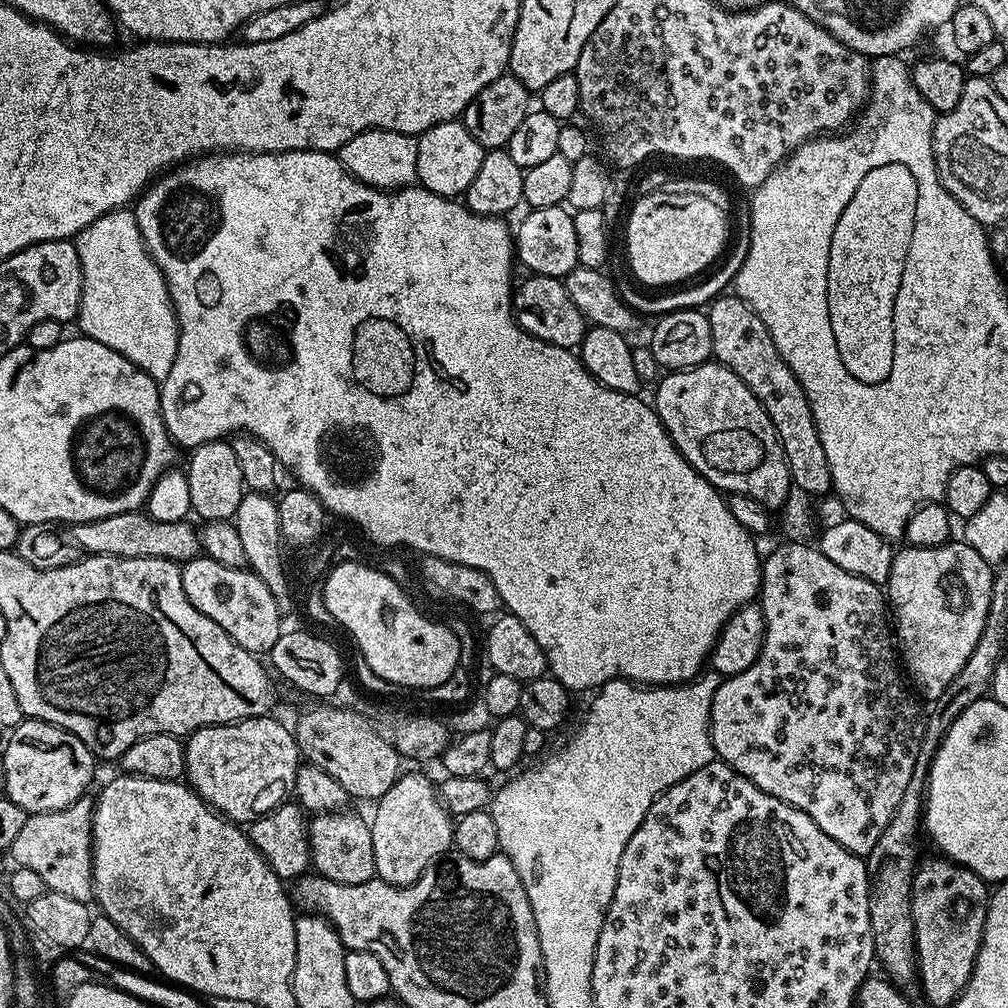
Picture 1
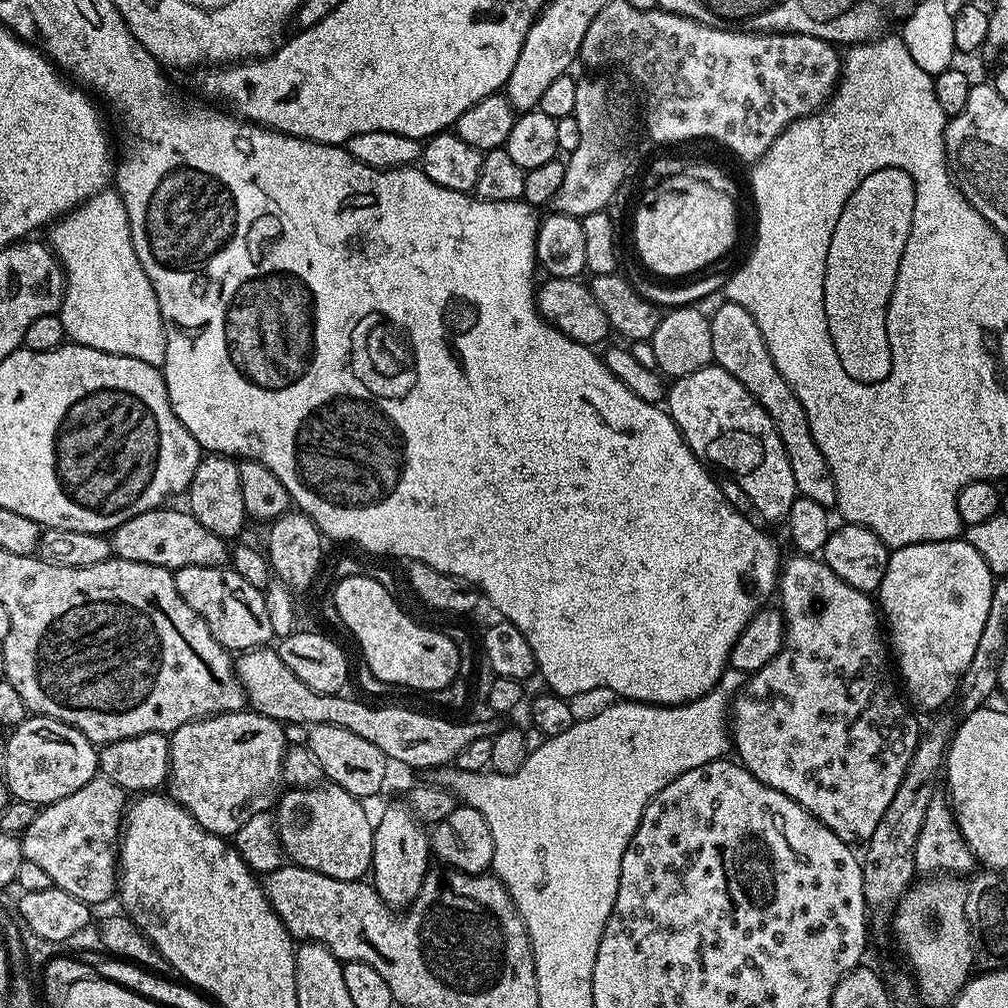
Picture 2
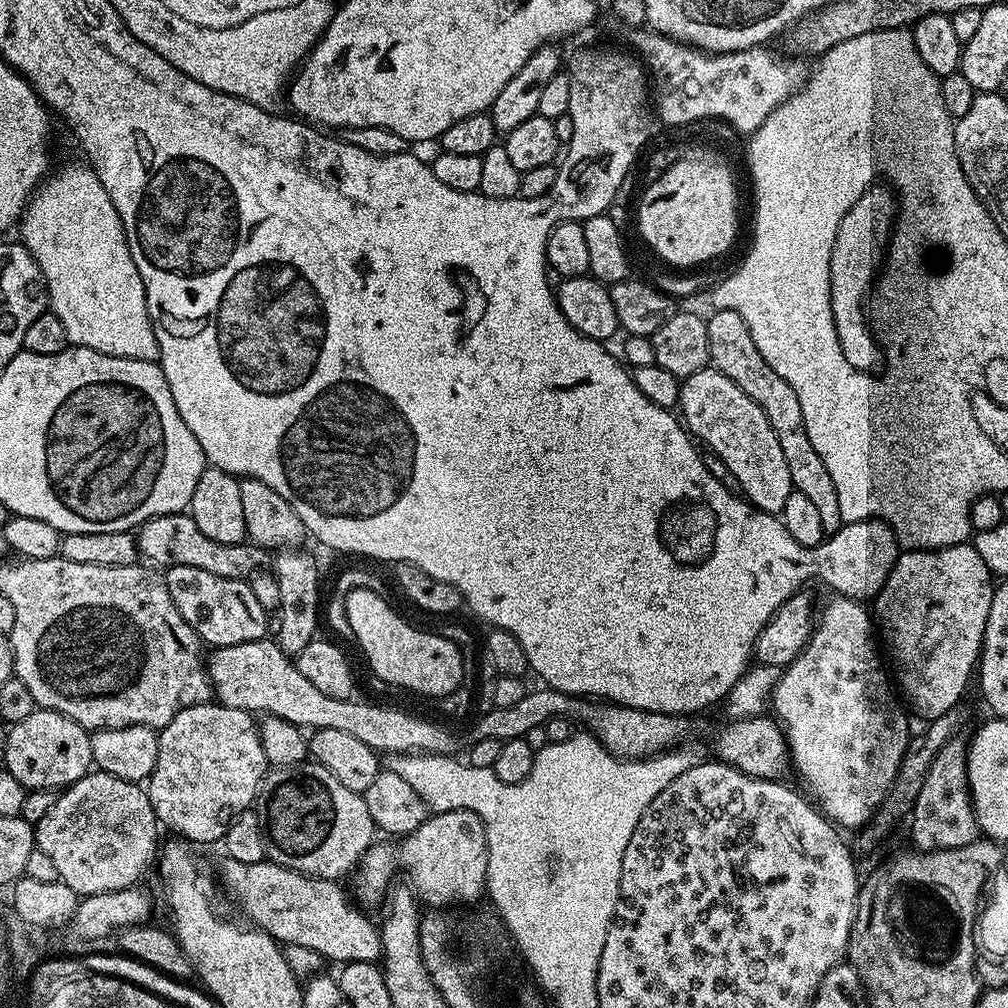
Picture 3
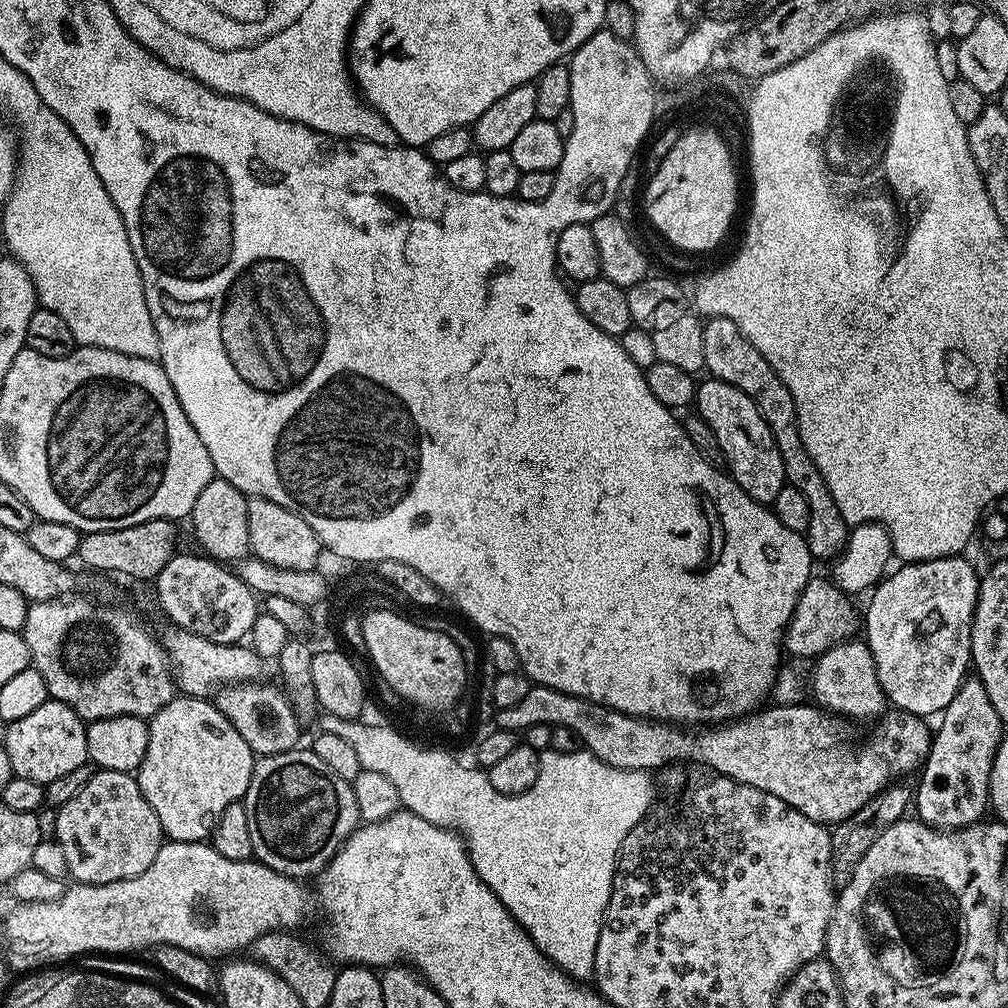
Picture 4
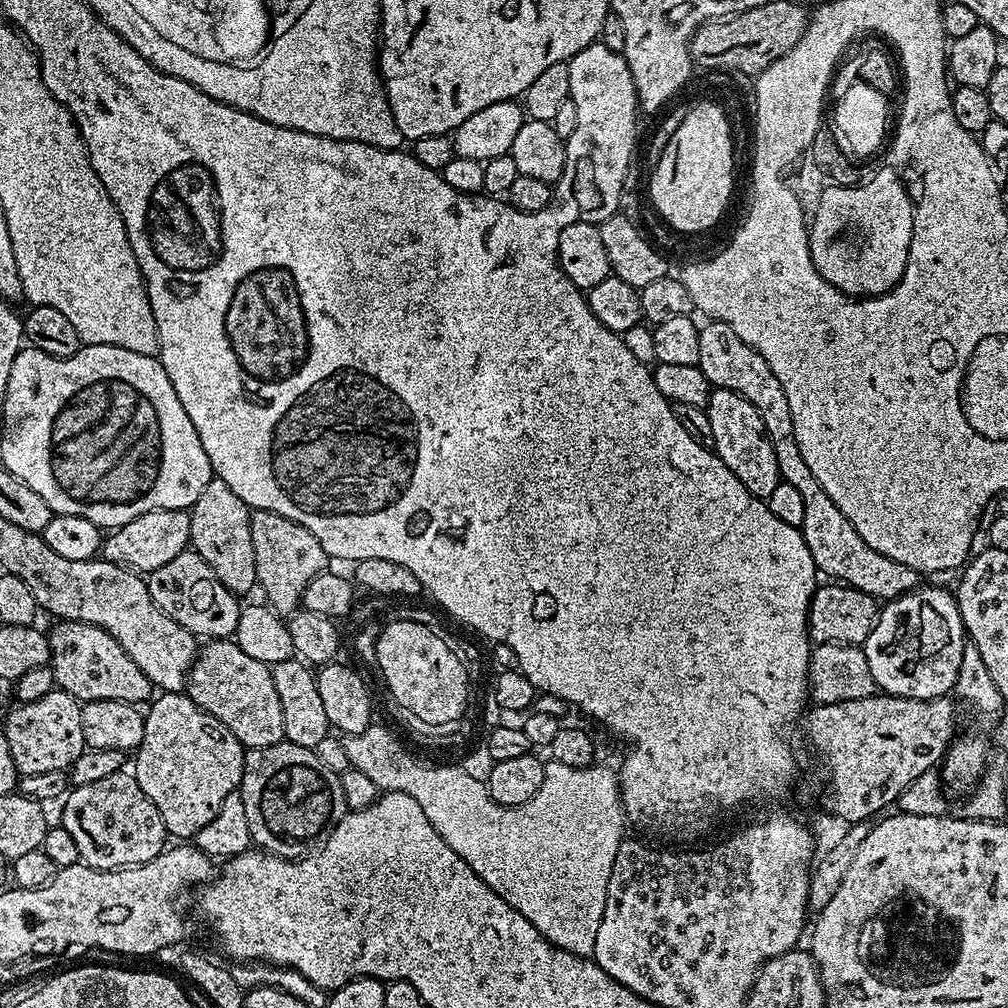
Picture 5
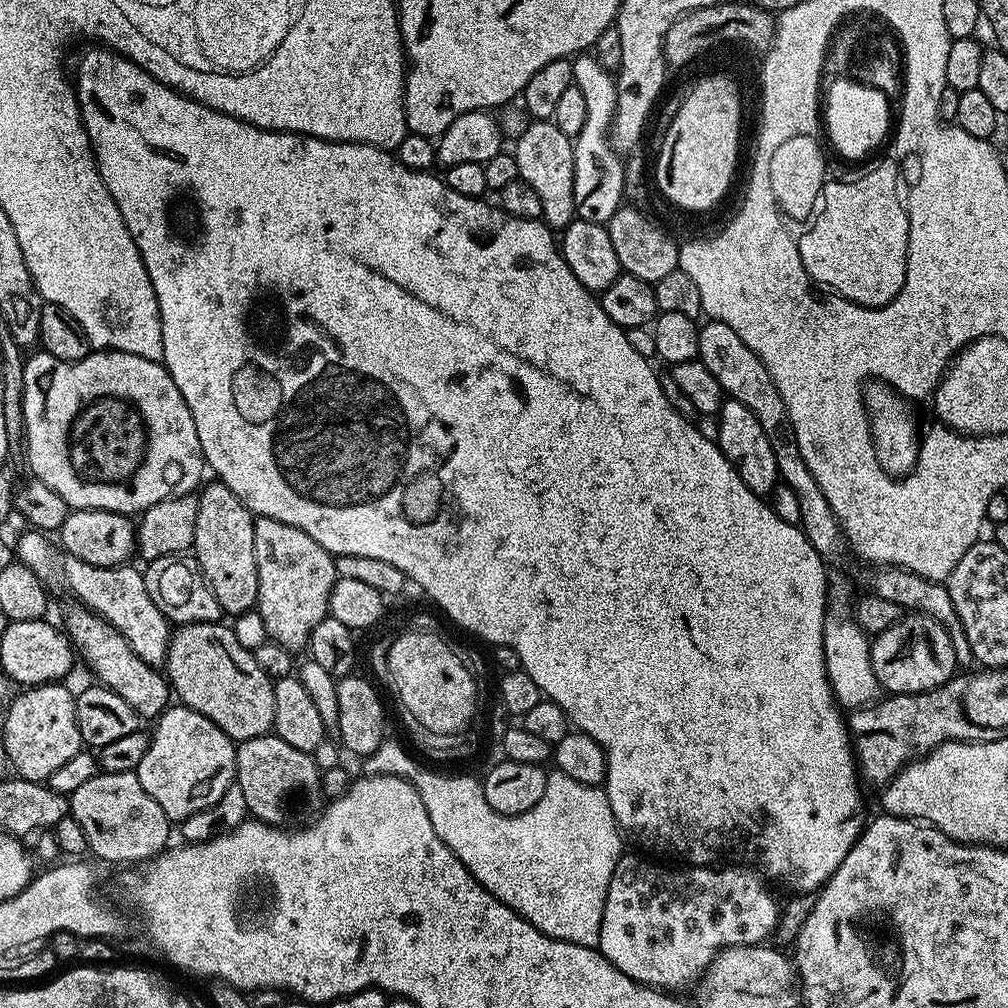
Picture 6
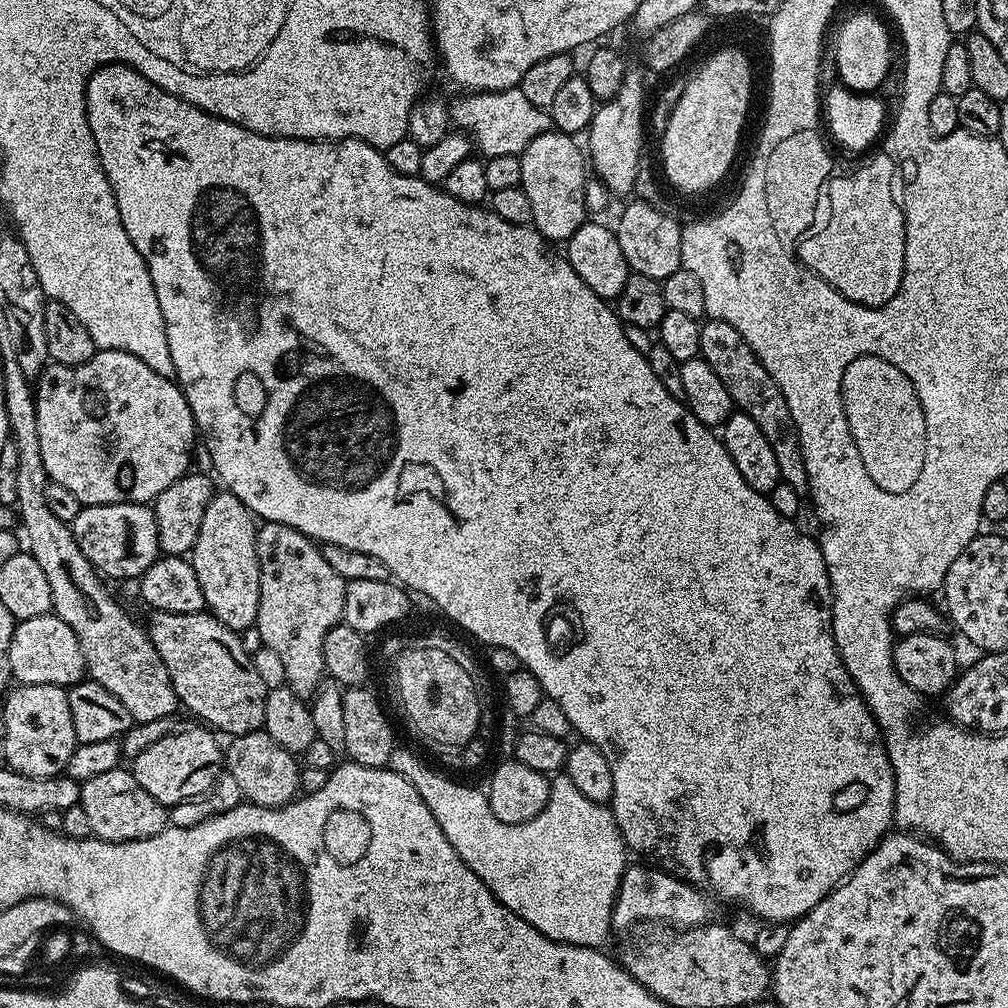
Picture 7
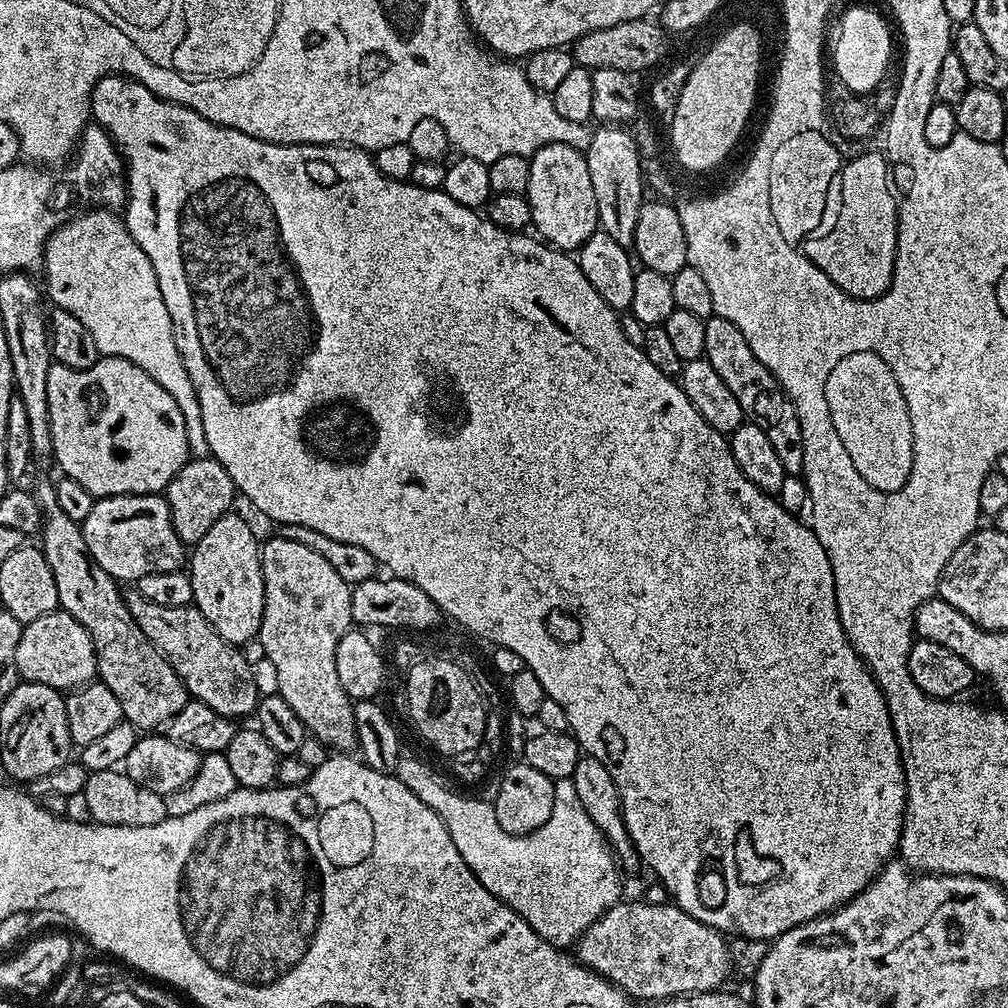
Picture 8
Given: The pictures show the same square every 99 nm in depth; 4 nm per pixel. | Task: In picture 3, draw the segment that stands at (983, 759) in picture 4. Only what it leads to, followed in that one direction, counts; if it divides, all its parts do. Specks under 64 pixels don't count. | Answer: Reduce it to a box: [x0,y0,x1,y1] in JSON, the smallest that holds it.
[910,738,978,852]

